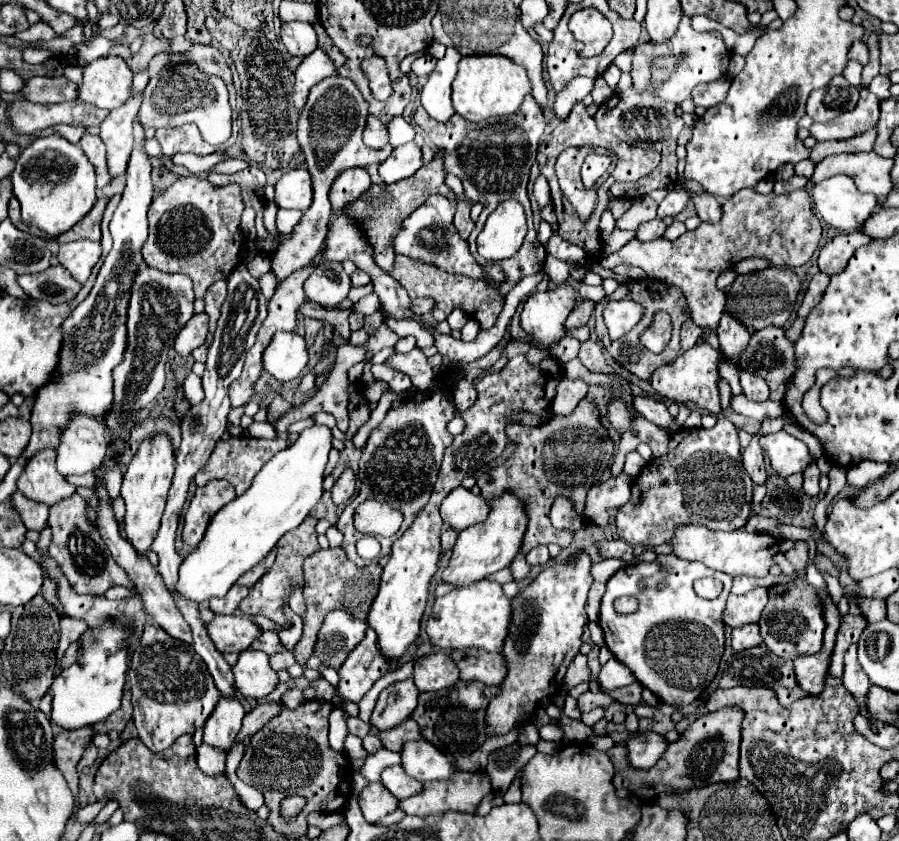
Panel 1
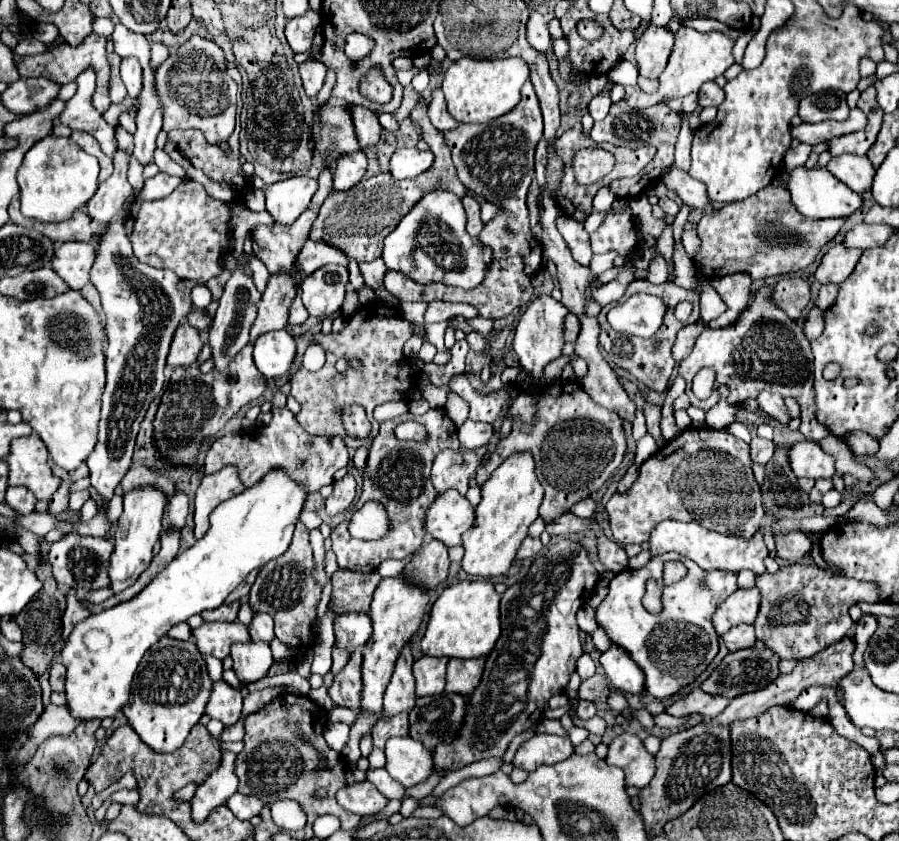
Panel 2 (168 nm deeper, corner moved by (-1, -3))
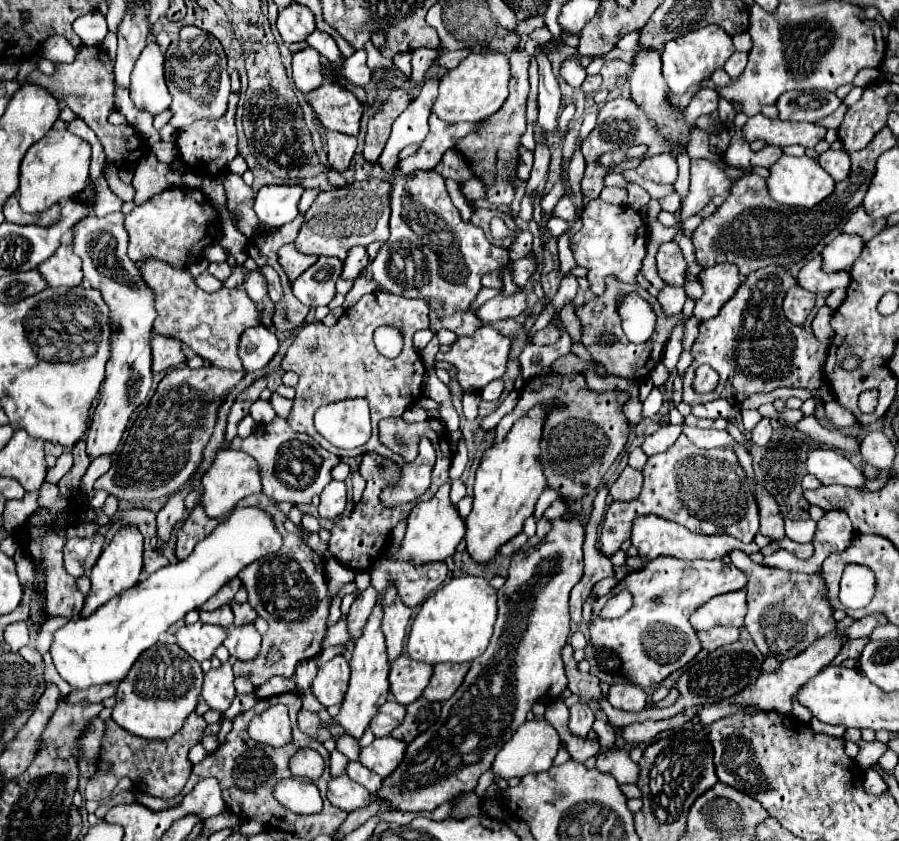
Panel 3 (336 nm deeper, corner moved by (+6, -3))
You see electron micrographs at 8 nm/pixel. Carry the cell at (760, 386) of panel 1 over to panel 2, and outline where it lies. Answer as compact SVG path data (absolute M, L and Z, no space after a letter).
M761 392L757 396L757 402L769 418L781 422L783 426L787 426L791 422L791 414L789 414L789 410L783 402L783 396L777 396L777 394L771 394L771 392Z

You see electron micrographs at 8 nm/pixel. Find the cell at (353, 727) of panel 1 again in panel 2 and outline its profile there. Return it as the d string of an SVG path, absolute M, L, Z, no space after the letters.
M341 706L331 708L327 714L329 714L329 720L333 720L333 722L353 724L353 720L355 720L355 712L353 712L353 710L349 710L349 708L341 708Z

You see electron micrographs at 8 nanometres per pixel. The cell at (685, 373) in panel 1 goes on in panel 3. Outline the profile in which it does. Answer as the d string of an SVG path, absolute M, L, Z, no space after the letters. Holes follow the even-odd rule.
M766 266L760 268L758 272L752 272L746 282L738 288L738 292L722 306L722 312L714 320L706 320L700 324L700 334L692 346L692 364L684 374L684 402L690 406L696 404L706 404L714 398L726 398L728 402L738 402L742 404L748 396L758 394L758 392L772 392L774 388L786 386L786 388L804 388L804 390L820 390L824 380L822 380L822 360L826 360L826 348L828 344L818 342L812 332L806 332L802 326L792 324L784 312L782 312L782 298L786 290L794 284L796 280L784 270L784 268L774 268ZM700 364L710 364L718 374L720 374L720 384L714 392L708 396L694 394L690 388L690 380L694 370Z

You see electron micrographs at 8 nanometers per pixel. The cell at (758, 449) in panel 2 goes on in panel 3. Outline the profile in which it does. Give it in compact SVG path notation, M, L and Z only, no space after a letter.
M762 418L762 422L752 430L752 442L758 446L766 446L772 436L772 426L768 418Z

